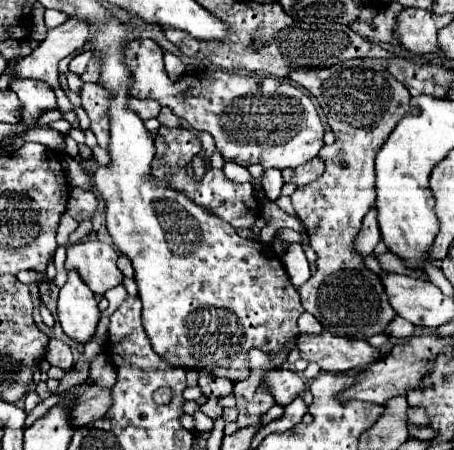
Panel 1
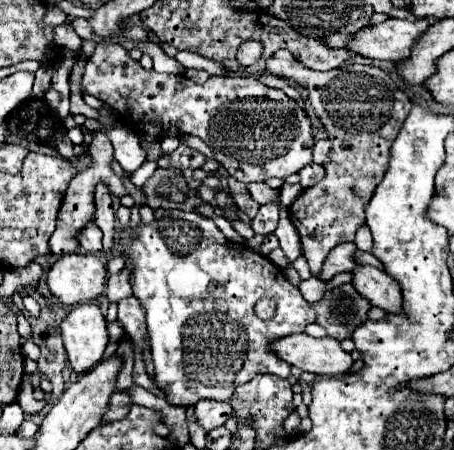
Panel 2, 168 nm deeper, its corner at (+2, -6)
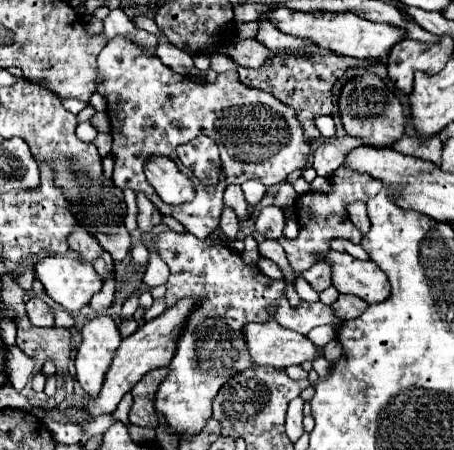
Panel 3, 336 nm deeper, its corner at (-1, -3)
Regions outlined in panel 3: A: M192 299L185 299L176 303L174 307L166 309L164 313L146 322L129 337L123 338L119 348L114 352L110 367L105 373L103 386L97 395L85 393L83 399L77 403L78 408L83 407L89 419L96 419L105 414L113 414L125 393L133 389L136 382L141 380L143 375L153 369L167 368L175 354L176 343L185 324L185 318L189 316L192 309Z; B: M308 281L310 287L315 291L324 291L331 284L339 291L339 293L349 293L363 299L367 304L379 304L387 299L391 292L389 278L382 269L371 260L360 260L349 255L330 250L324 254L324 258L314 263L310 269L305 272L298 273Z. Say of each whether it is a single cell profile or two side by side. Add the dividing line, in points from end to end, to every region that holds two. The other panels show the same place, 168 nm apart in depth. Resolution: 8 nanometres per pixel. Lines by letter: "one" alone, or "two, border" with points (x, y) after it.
A: one
B: two, border (323, 260), (326, 260), (331, 265), (330, 276), (332, 283)

